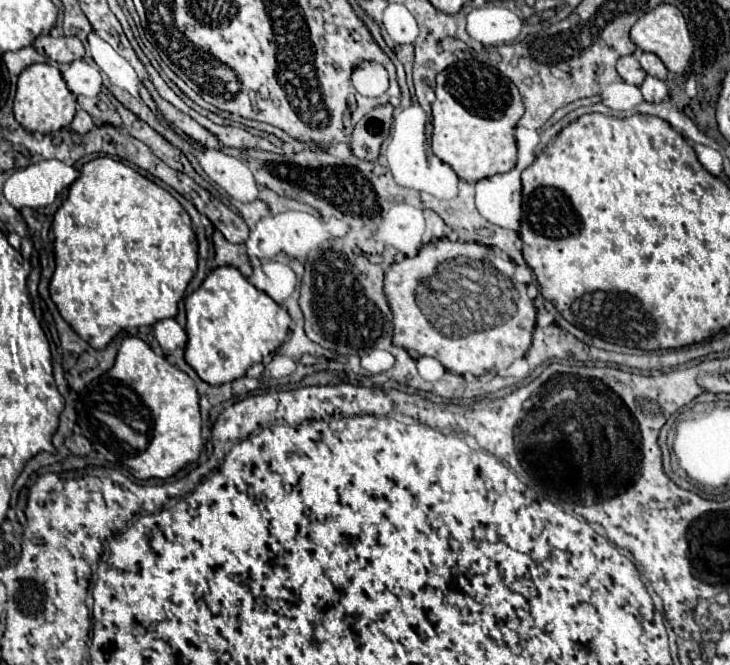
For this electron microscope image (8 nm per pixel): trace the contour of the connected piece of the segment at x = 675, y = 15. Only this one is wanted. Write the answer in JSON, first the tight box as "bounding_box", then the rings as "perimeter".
{"bounding_box":[629,4,693,74],"perimeter":[[[671,4],[655,6],[651,12],[647,12],[643,18],[639,18],[633,24],[629,38],[643,52],[651,52],[651,54],[659,56],[659,60],[665,64],[665,68],[669,72],[681,74],[689,68],[691,54],[693,54],[693,44],[691,44],[691,36],[689,36],[689,30],[687,30],[687,22],[675,6],[671,6]]]}

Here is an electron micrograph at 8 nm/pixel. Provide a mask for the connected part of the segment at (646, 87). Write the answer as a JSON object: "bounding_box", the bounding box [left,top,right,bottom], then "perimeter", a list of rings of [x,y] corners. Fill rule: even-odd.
{"bounding_box":[639,76,667,104],"perimeter":[[[647,76],[643,80],[643,84],[639,86],[639,90],[643,94],[643,100],[651,102],[651,104],[663,102],[667,98],[667,84],[661,82],[661,80],[651,80],[651,76]]]}

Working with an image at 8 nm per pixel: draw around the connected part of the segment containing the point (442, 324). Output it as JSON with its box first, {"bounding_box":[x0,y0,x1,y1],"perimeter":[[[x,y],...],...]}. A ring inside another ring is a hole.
{"bounding_box":[383,238,535,376],"perimeter":[[[435,238],[429,244],[423,244],[417,256],[393,262],[385,270],[383,292],[393,312],[393,346],[405,348],[409,354],[415,352],[419,356],[431,356],[449,372],[483,376],[491,370],[511,366],[511,362],[523,358],[531,346],[531,334],[535,328],[533,300],[527,296],[525,284],[515,282],[511,276],[511,260],[505,262],[503,258],[497,258],[489,246]]]}

